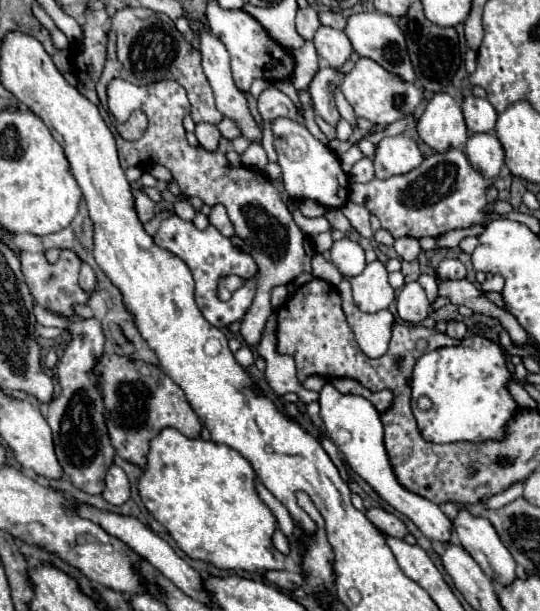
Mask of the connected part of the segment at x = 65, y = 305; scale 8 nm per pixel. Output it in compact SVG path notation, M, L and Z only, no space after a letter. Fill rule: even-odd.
M64 249L56 263L50 263L44 253L22 251L20 261L22 261L22 273L24 273L24 279L26 279L26 285L32 293L32 297L34 297L34 301L38 301L42 307L46 307L52 313L58 313L62 317L72 317L74 315L74 305L88 305L88 299L90 299L92 293L84 291L78 283L80 259L74 251Z

